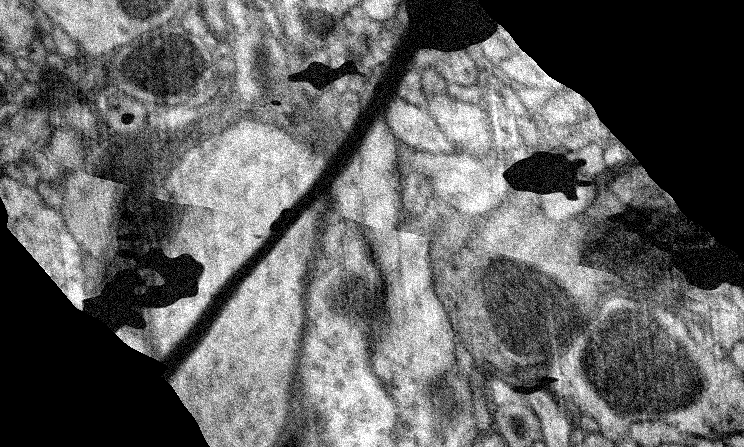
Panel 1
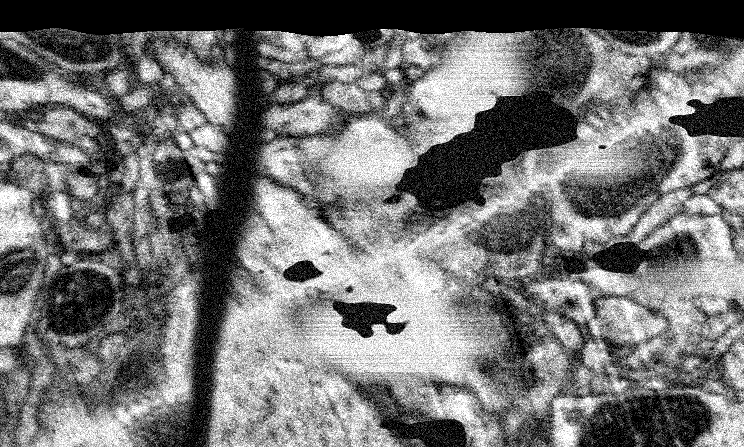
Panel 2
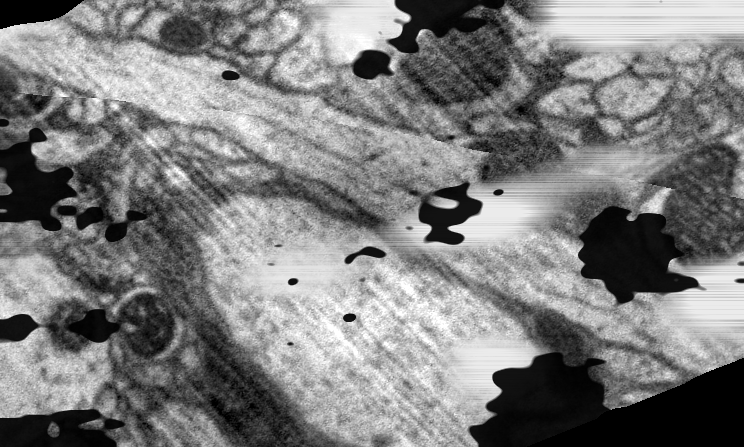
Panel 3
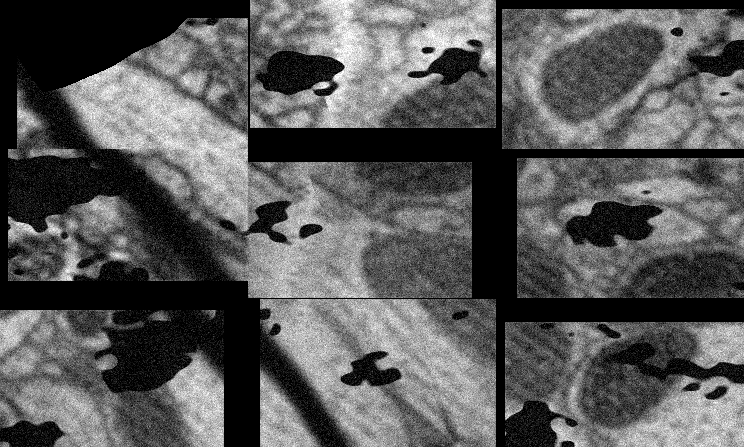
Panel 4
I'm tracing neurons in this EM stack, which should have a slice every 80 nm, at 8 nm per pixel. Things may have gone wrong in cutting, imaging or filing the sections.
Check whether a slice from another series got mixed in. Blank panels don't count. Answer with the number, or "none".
none

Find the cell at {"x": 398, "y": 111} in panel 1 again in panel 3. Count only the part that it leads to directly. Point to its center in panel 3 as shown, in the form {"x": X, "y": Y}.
{"x": 303, "y": 66}

